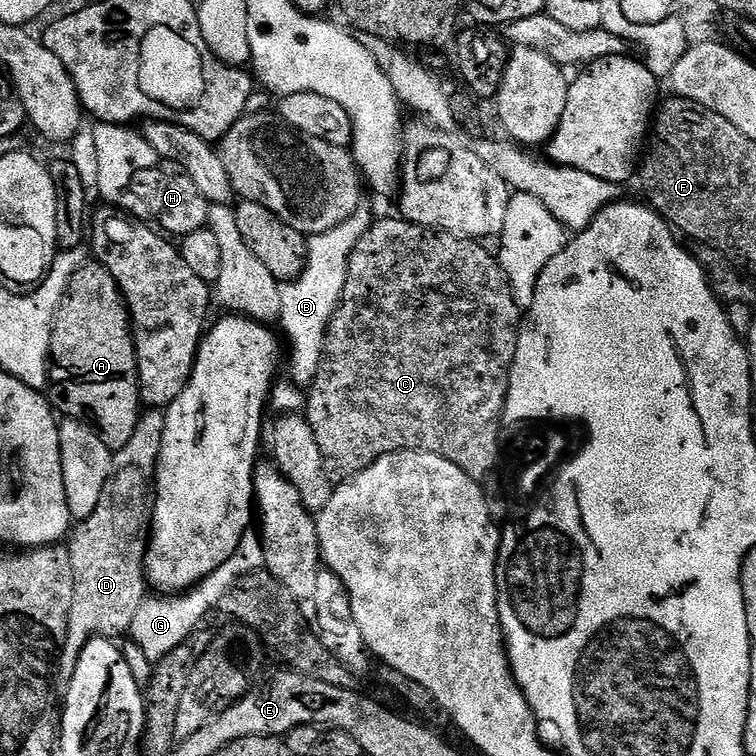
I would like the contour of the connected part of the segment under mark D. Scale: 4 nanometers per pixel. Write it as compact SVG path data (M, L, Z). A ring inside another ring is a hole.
M120 472L110 486L102 486L102 498L98 498L98 506L94 506L94 514L90 518L79 521L71 529L66 540L66 547L70 554L70 570L74 572L74 598L70 602L68 614L68 629L64 645L58 652L58 676L61 681L68 681L74 674L74 666L85 645L97 638L123 637L131 630L131 623L146 599L146 577L144 575L144 550L146 547L146 533L150 526L143 523L144 482L138 472Z

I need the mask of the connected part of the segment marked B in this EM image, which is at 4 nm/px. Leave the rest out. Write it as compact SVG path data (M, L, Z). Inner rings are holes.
M361 206L346 222L334 226L334 230L326 230L322 234L311 237L307 241L307 255L304 258L304 269L298 279L279 285L281 294L281 312L279 326L284 327L288 335L286 340L287 379L300 389L312 387L318 374L318 366L324 357L324 339L328 333L328 324L340 305L340 295L346 286L348 260L352 256L354 246L368 233L374 216Z

